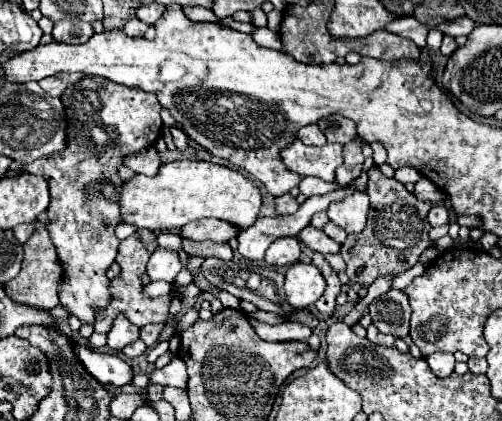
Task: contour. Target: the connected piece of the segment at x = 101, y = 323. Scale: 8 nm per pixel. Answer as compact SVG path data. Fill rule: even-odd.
M136 230L128 240L120 242L118 248L116 262L122 268L122 274L118 278L112 280L112 302L108 306L108 310L102 310L96 314L96 322L94 331L107 334L112 327L114 319L122 312L126 314L126 318L136 324L136 326L146 326L146 324L164 324L168 320L168 312L170 312L170 296L160 296L160 298L148 298L142 296L142 275L146 274L146 266L152 252L158 248L156 236L152 230Z

